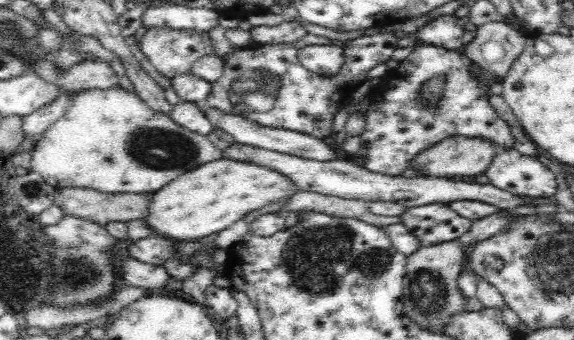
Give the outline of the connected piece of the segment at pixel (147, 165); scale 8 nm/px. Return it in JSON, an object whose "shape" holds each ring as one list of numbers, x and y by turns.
{"shape":[[119,85,103,90,80,90,70,93,70,97,66,113,36,139,31,149,29,172,39,173,47,185,56,190,85,188,103,193,154,194,177,177,222,158,222,149,207,136,185,129,169,115,151,109,135,93]]}

